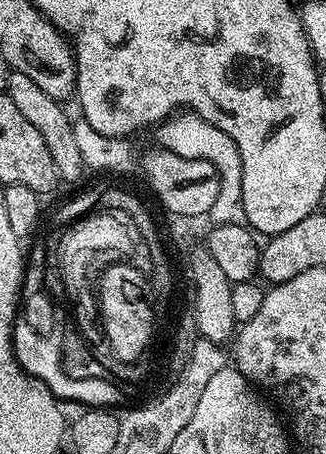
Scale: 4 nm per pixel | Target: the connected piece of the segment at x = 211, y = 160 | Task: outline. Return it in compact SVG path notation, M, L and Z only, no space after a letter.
M188 108L166 118L164 122L160 123L159 130L161 130L160 145L164 149L217 169L217 174L221 178L219 196L215 196L215 204L207 215L208 221L211 220L210 223L218 226L244 223L245 213L241 203L241 157L235 140L231 140L231 136L227 136L227 132L215 128L215 124L203 120L194 110Z

